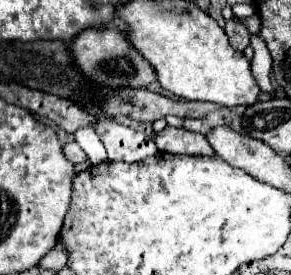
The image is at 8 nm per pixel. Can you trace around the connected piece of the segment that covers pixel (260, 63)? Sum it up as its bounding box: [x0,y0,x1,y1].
[251,34,273,94]

